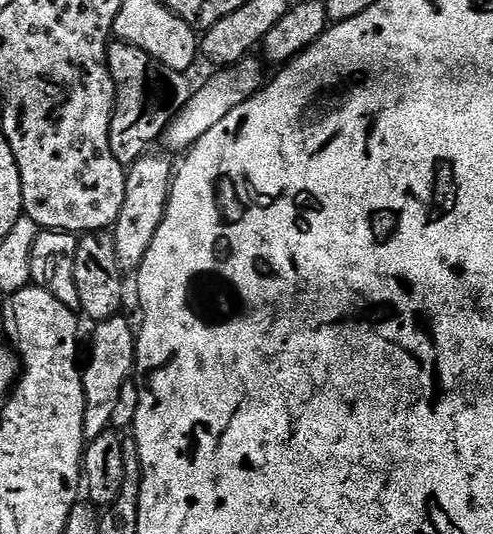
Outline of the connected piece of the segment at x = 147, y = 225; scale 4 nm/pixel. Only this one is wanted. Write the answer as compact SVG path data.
M145 155L126 169L125 202L121 202L121 214L113 226L113 235L117 246L117 262L127 274L134 273L141 266L153 242L153 234L157 234L157 226L161 226L163 221L167 199L171 197L173 164L171 168L165 157L155 155Z

